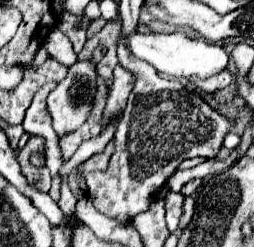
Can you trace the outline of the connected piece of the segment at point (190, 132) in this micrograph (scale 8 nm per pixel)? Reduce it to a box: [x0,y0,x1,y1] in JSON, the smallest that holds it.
[86,42,234,220]

